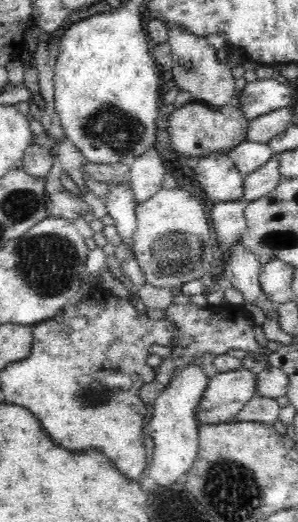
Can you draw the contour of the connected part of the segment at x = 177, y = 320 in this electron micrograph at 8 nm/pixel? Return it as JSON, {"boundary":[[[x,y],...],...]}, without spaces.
{"boundary":[[[193,303],[186,305],[172,304],[168,309],[165,309],[166,319],[174,323],[175,329],[178,329],[180,340],[173,347],[173,352],[164,358],[161,364],[155,368],[155,377],[152,381],[145,383],[141,387],[141,401],[145,404],[154,405],[163,388],[170,383],[171,375],[176,367],[184,362],[195,360],[196,358],[204,357],[204,355],[220,355],[227,354],[230,349],[243,349],[248,351],[249,356],[259,360],[262,355],[269,355],[272,351],[262,348],[256,337],[254,336],[254,327],[252,317],[244,305],[233,306],[218,305],[216,308],[207,308],[198,306]]]}

